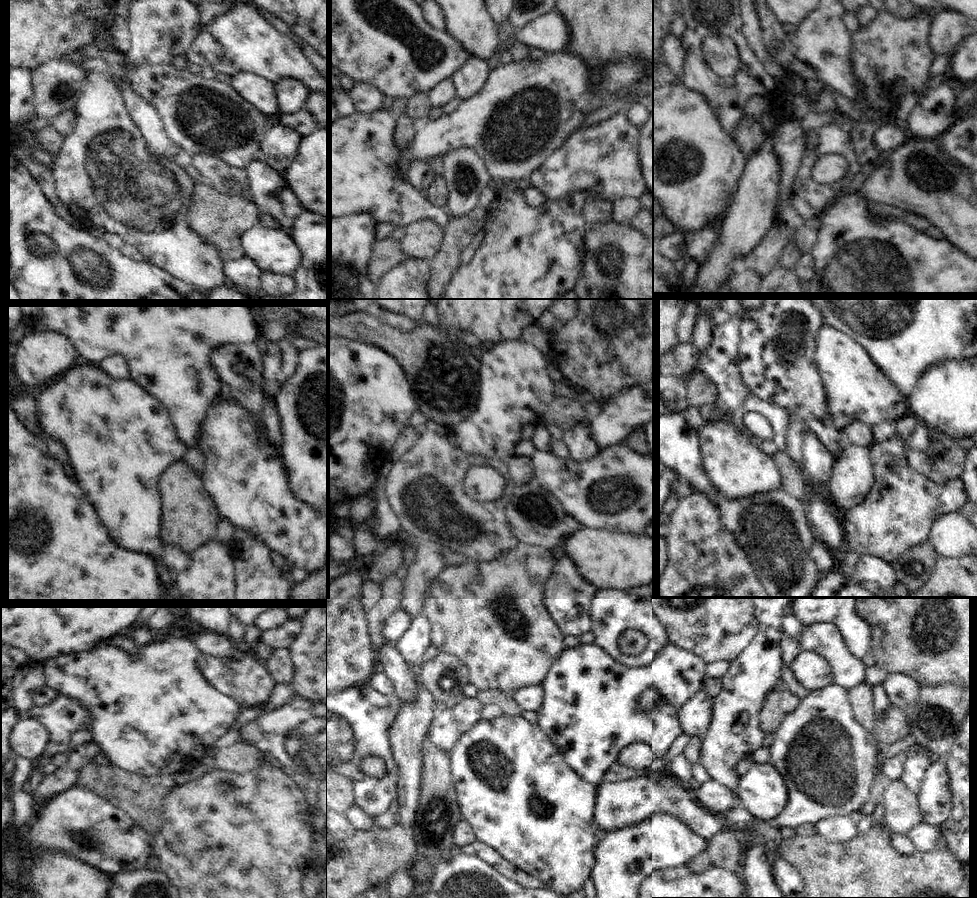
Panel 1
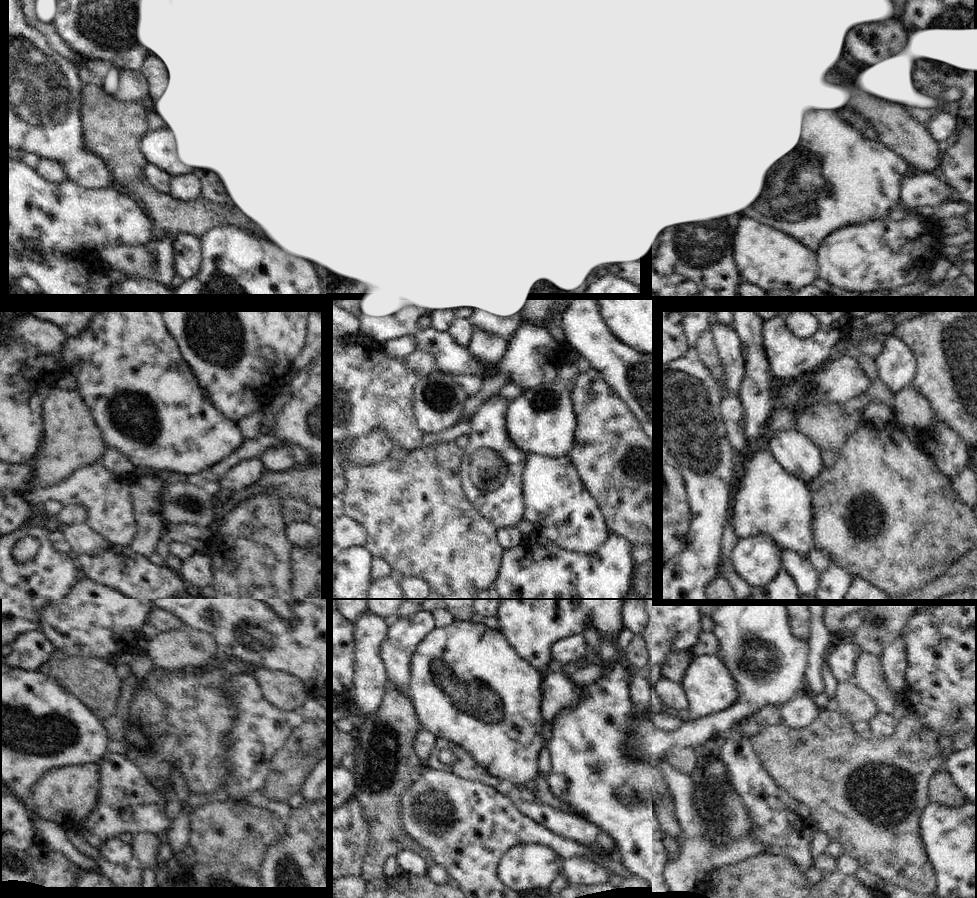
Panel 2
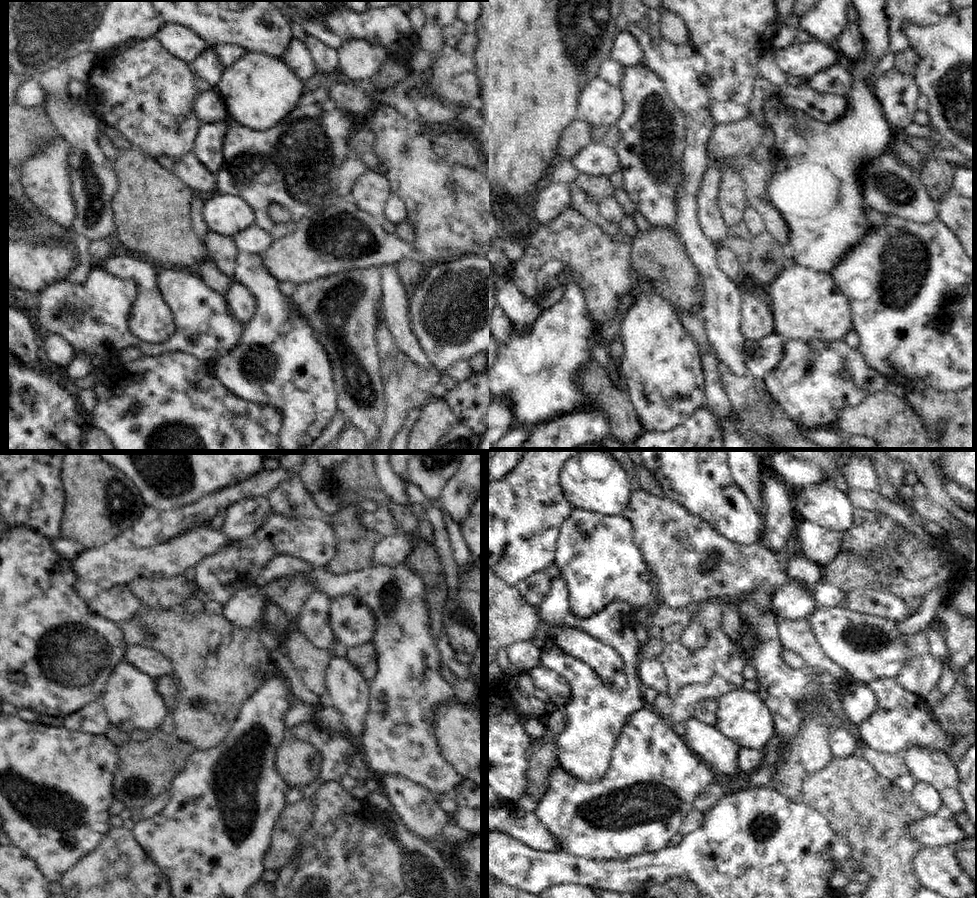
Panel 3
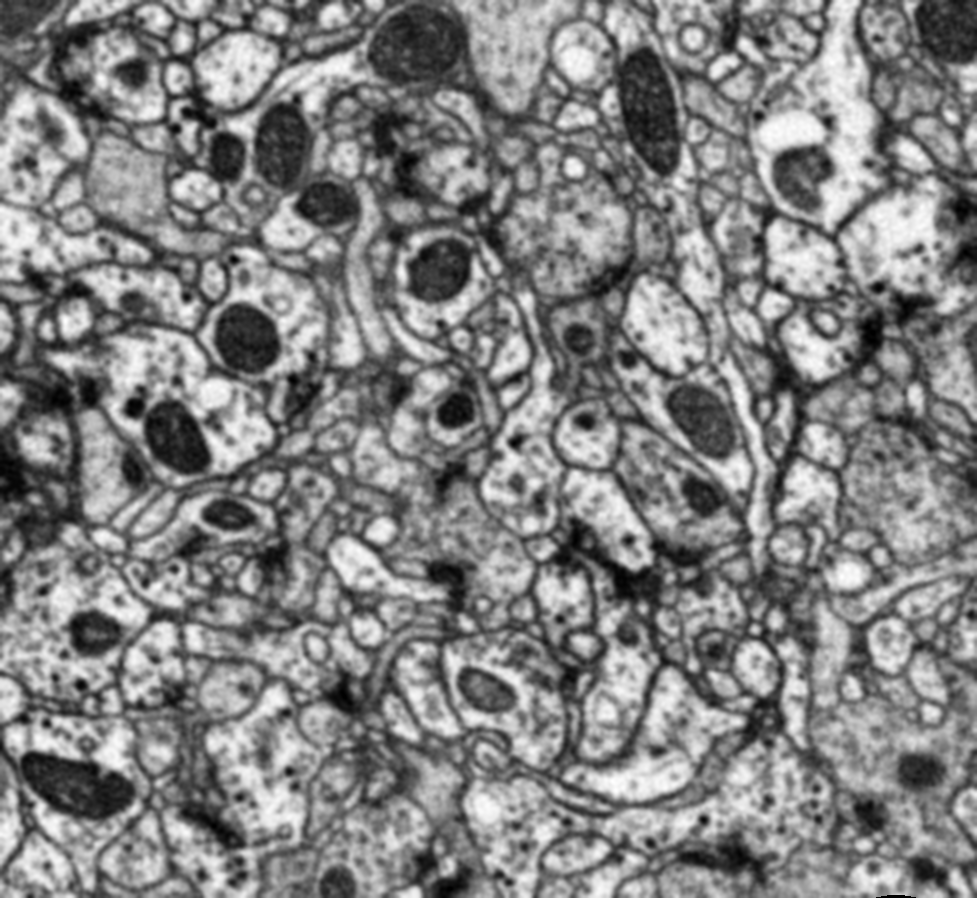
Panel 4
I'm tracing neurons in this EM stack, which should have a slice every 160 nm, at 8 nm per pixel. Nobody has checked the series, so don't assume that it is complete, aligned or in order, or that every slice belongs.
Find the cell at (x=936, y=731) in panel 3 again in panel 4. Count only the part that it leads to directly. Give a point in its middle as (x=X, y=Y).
(x=889, y=642)

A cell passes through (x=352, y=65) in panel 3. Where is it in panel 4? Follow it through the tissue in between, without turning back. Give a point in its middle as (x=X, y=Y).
(x=338, y=14)

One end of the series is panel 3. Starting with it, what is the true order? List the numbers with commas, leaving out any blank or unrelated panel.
3, 4, 2, 1

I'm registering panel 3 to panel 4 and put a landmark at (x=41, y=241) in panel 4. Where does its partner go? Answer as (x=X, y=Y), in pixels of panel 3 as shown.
(x=63, y=254)

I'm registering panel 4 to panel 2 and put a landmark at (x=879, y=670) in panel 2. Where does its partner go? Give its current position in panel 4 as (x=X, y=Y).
(x=917, y=652)

